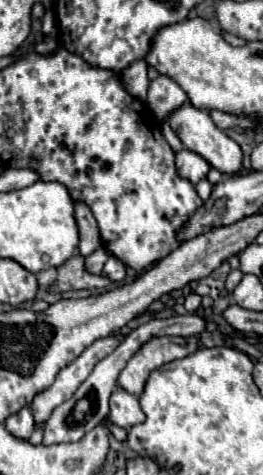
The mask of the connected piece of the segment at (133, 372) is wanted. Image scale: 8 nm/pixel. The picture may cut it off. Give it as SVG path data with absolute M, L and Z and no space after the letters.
M162 336L148 340L126 364L126 368L118 376L118 386L126 392L140 396L144 390L144 384L152 370L160 368L162 364L168 364L172 360L186 358L194 354L200 346L200 340L196 338L178 338L178 336Z

